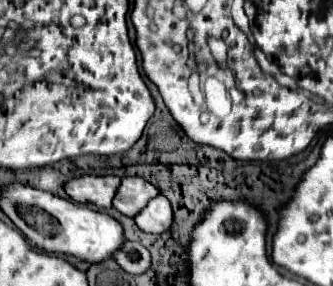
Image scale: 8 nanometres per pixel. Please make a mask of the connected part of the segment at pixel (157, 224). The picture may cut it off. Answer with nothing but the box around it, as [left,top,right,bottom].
[134,195,172,233]

